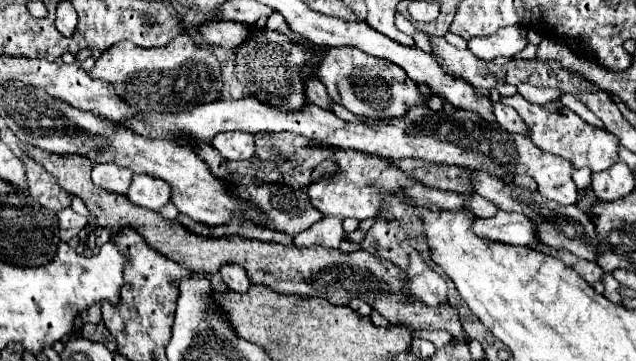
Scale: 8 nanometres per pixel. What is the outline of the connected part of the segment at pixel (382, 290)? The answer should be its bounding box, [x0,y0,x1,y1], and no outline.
[22,146,466,340]

